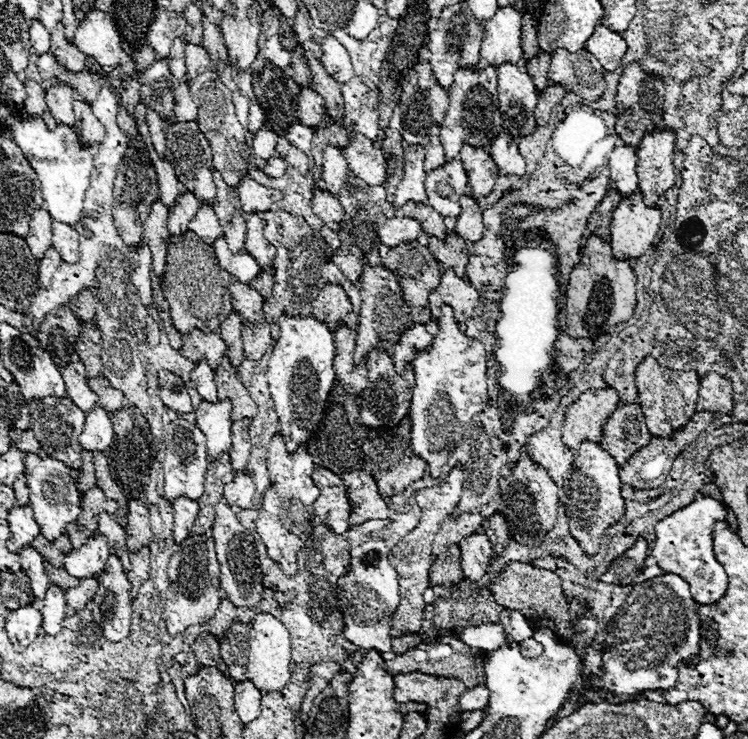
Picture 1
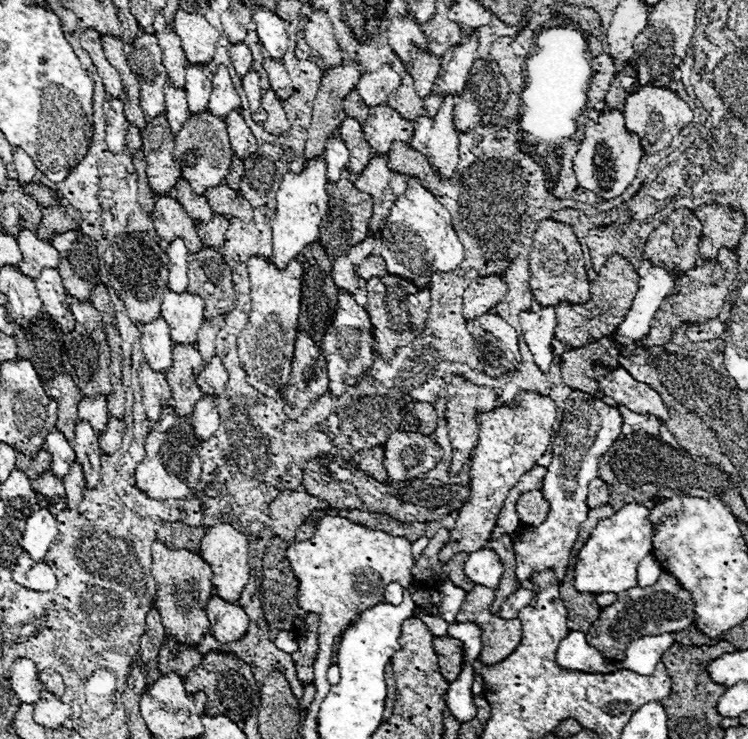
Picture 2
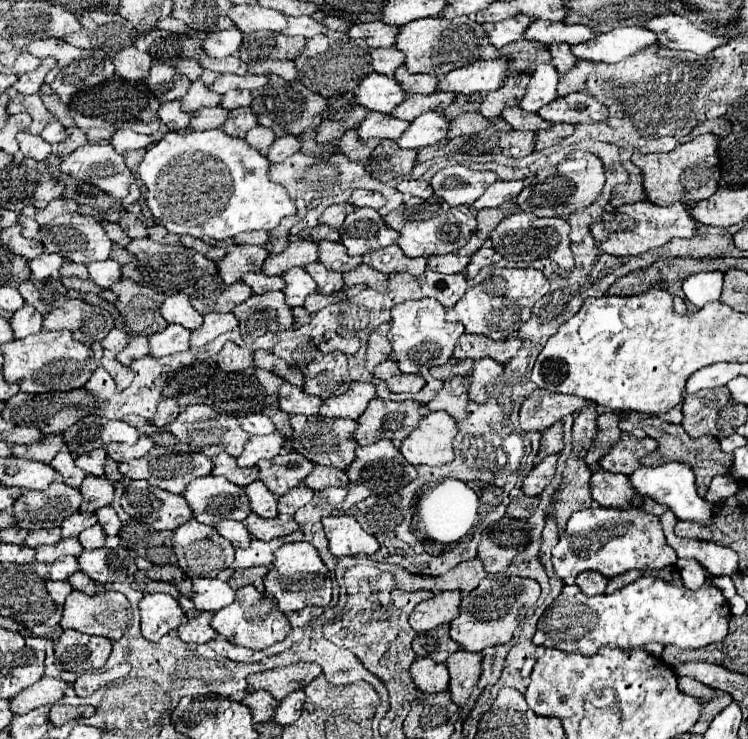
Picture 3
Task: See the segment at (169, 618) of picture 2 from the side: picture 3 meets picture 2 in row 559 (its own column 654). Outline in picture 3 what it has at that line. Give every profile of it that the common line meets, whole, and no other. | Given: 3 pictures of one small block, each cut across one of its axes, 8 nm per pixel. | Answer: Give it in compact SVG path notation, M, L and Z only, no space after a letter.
M702 134L692 142L680 144L668 154L634 154L632 162L644 174L644 186L648 200L654 204L670 206L674 202L694 204L710 198L720 188L720 138L716 134Z

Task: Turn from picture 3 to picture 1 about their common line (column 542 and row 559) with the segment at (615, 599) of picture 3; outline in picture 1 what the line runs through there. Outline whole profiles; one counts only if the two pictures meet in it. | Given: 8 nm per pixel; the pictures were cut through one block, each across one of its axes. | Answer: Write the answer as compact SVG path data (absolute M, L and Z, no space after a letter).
M638 536L636 542L624 554L612 560L610 568L598 580L614 586L630 586L634 578L644 570L646 558L648 558L648 542L642 536Z

